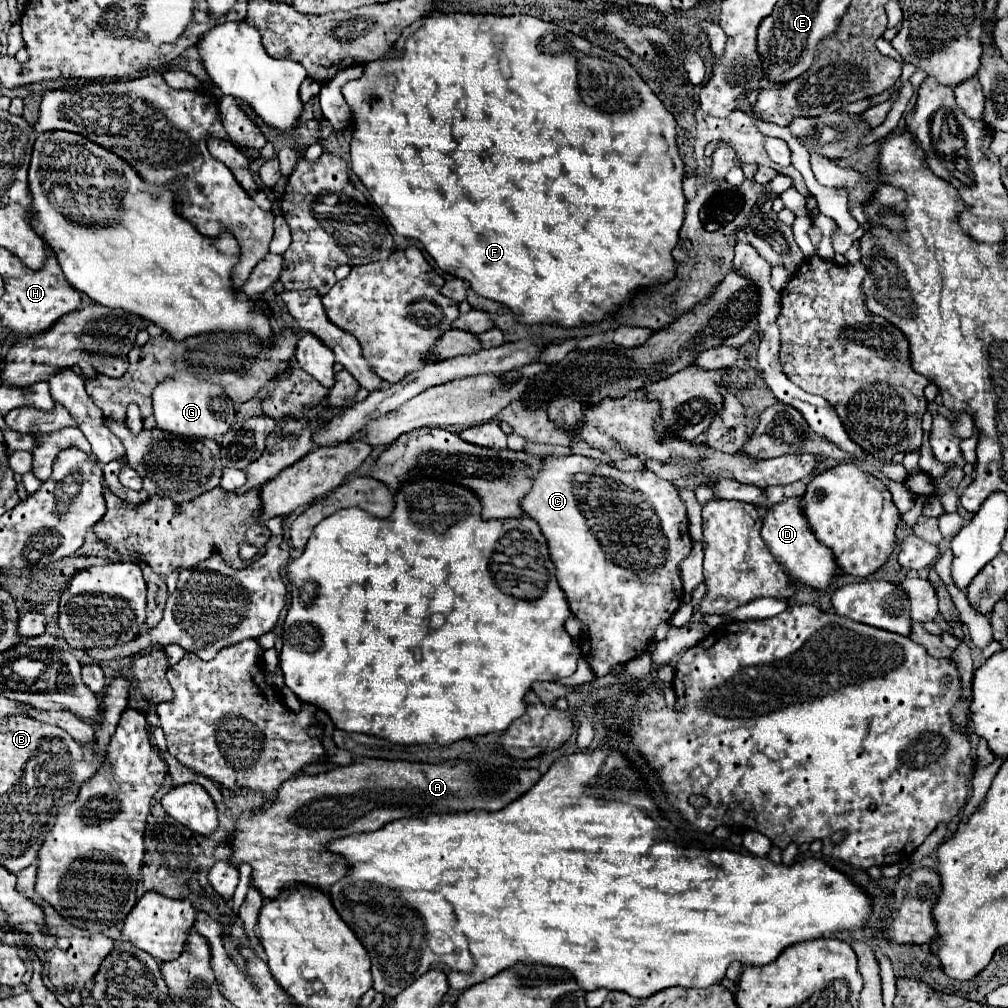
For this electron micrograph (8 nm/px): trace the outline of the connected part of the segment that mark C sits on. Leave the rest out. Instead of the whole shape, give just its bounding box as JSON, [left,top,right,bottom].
[522,455,692,677]

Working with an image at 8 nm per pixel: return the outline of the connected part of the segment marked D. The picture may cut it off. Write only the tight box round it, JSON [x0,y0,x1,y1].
[762,499,838,591]

